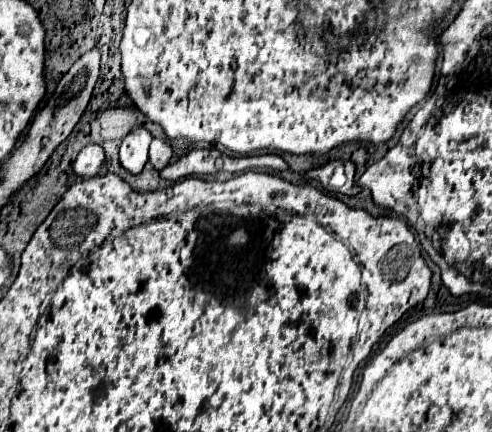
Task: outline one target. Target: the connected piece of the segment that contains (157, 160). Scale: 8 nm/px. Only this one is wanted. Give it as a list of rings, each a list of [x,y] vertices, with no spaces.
[[[154,139],[152,145],[150,145],[150,163],[152,163],[156,169],[164,169],[166,163],[170,161],[170,157],[172,157],[172,151],[170,151],[168,141],[164,141],[164,139]]]

